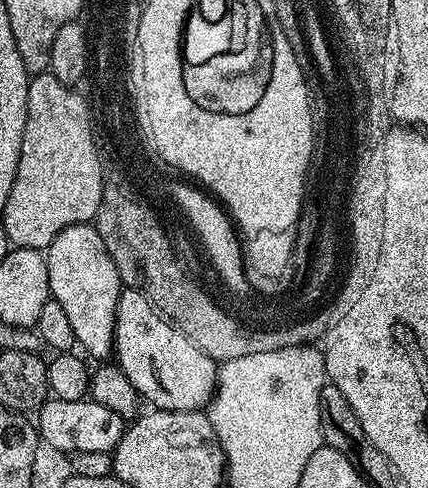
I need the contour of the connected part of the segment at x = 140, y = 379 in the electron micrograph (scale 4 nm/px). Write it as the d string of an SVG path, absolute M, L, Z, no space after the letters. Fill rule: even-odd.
M123 288L116 303L114 352L116 363L132 379L139 398L151 401L154 409L202 411L214 400L218 365L200 351L161 313L151 309L140 291Z

